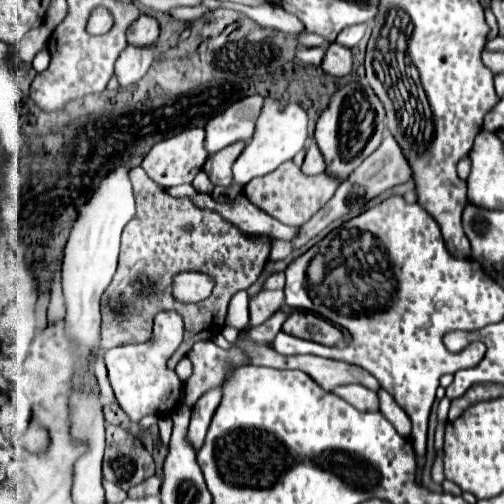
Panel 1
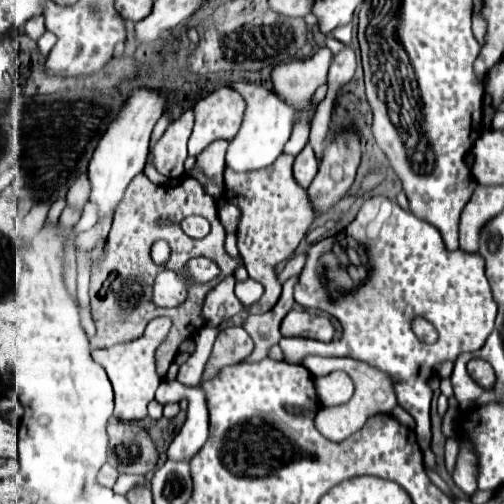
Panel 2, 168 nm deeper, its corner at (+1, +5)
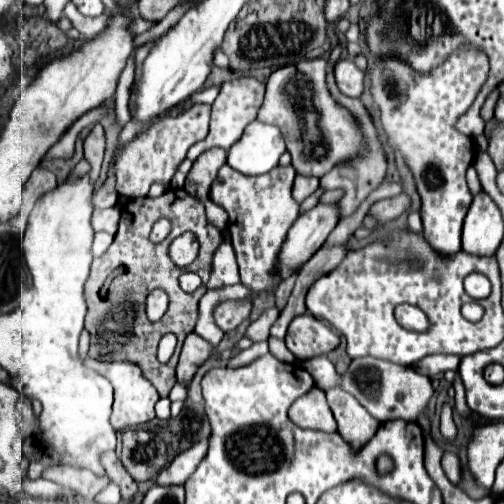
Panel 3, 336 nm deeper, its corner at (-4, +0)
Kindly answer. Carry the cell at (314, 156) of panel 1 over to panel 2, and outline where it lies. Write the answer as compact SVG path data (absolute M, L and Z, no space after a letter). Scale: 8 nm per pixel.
M311 143L305 145L305 149L295 157L295 165L293 165L293 175L297 179L297 183L301 187L309 187L313 177L317 175L317 157L315 157L315 151L311 147Z

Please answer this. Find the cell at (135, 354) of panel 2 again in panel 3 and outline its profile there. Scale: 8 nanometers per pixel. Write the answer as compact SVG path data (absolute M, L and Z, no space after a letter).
M86 358L84 364L98 372L100 376L108 378L112 388L114 388L114 404L112 404L112 416L110 416L110 424L114 430L126 430L130 426L138 426L138 424L146 424L154 418L154 404L158 402L158 392L156 388L144 380L140 368L132 362L100 362L100 360L92 360L92 358Z

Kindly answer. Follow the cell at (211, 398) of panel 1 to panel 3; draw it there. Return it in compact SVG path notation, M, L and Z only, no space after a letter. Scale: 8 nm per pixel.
M200 440L198 444L194 444L192 448L188 448L186 452L178 454L168 468L164 468L158 478L156 484L160 486L176 486L176 484L184 484L188 480L188 476L198 468L200 460L206 456L206 448L208 448L208 440Z

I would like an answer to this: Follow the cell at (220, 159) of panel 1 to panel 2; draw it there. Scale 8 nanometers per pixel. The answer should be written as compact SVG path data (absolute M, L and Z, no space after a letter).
M227 141L211 143L211 147L203 149L203 153L197 155L195 169L189 173L215 199L221 197L223 187L225 187L223 171L225 171L225 151L227 151L227 145L229 145Z

